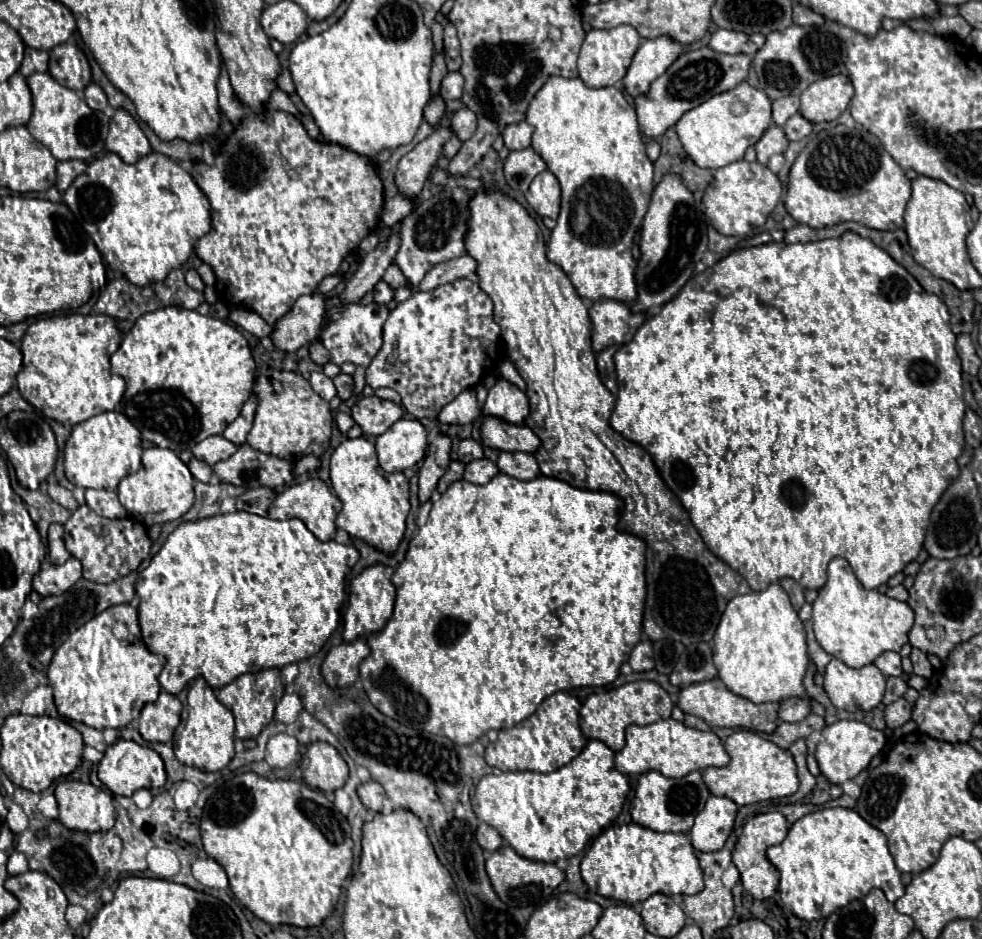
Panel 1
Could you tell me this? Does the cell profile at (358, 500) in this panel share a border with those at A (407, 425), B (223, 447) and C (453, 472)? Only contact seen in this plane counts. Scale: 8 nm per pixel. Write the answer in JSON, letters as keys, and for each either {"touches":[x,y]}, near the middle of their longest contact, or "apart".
{"A":{"touches":[380,464]},"B":"apart","C":"apart"}

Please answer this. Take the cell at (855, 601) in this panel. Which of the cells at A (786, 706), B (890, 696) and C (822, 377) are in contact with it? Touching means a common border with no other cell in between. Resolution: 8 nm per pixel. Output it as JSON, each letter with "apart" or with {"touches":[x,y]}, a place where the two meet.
{"A":"apart","B":"apart","C":{"touches":[850,567]}}

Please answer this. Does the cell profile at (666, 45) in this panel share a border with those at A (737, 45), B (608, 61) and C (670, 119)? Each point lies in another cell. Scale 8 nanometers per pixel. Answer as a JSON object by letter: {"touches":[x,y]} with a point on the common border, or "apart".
{"A":"apart","B":{"touches":[631,61]},"C":{"touches":[662,74]}}

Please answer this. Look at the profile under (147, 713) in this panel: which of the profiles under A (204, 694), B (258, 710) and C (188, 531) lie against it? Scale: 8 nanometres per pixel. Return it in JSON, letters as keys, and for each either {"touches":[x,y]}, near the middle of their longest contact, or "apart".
{"A":{"touches":[180,717]},"B":"apart","C":{"touches":[169,693]}}

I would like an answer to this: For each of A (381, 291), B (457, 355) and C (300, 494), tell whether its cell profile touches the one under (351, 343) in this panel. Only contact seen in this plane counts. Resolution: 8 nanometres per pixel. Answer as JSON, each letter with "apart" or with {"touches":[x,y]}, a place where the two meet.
{"A":{"touches":[379,303]},"B":{"touches":[382,340]},"C":"apart"}

